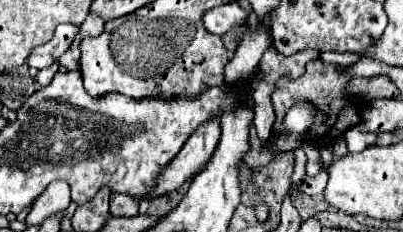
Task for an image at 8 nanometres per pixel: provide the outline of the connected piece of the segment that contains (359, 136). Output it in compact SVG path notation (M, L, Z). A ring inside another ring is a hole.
M352 128L350 132L346 132L344 138L346 138L348 152L360 152L366 146L378 144L378 134L374 134L374 132L360 132L358 128Z

